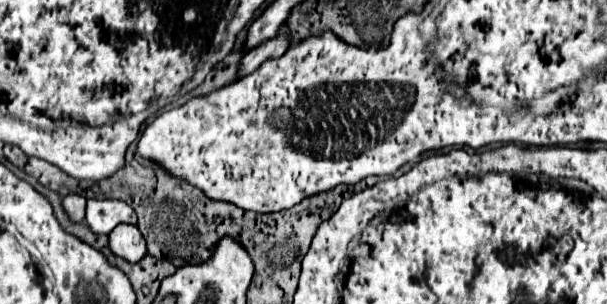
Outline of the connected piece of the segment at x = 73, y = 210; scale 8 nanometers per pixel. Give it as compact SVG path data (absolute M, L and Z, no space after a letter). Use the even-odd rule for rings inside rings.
M66 195L62 199L62 207L68 213L72 223L84 221L84 211L86 211L86 197L82 195Z

